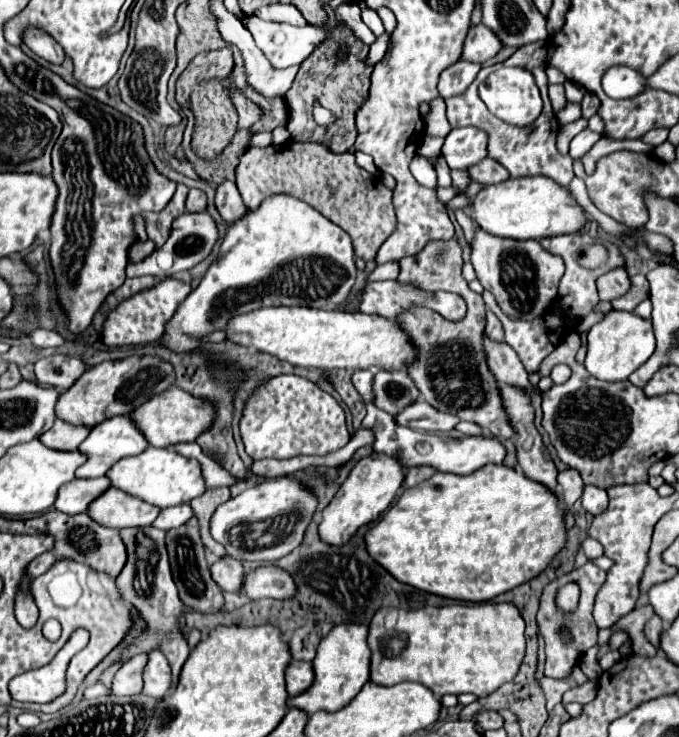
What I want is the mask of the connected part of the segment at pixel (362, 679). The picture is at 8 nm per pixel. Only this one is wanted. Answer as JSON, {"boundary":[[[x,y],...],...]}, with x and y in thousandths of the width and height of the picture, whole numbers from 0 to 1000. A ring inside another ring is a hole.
{"boundary":[[[498,847],[486,855],[483,863],[474,866],[468,877],[468,887],[462,893],[462,928],[454,939],[445,939],[436,947],[427,947],[427,958],[436,958],[457,972],[468,963],[495,966],[507,961],[545,923],[545,879],[542,879],[542,849],[533,847]]]}

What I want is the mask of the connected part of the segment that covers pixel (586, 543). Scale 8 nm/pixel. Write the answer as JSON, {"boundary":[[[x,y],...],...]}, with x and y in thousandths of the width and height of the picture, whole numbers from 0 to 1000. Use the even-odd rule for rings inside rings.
{"boundary":[[[857,733],[854,744],[860,746],[863,757],[884,757],[887,754],[887,741],[881,741],[875,733]]]}

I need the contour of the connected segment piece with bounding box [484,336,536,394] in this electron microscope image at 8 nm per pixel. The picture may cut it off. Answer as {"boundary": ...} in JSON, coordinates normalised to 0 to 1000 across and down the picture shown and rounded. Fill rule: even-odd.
{"boundary":[[[713,456],[713,469],[716,469],[719,497],[733,518],[772,529],[775,535],[784,535],[789,529],[789,524],[781,521],[778,505],[769,497],[763,480],[757,480],[757,475],[748,467],[739,467],[739,464],[733,467],[733,464],[725,464],[719,456]]]}

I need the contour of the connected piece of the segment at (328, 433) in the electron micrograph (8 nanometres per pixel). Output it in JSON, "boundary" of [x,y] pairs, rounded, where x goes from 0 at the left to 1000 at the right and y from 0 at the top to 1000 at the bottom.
{"boundary":[[[426,507],[404,512],[374,531],[353,570],[353,586],[371,624],[483,616],[515,597],[501,548],[454,514]]]}

